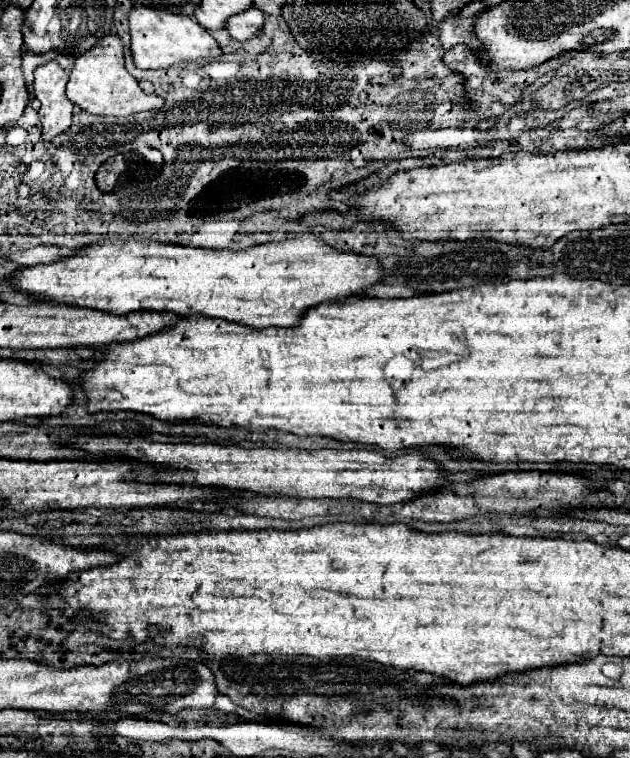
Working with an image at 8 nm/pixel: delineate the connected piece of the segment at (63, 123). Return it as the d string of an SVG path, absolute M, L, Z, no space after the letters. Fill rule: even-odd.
M47 62L35 70L33 92L41 102L39 120L43 124L43 140L53 140L69 130L73 118L73 104L65 96L67 74L57 62Z

